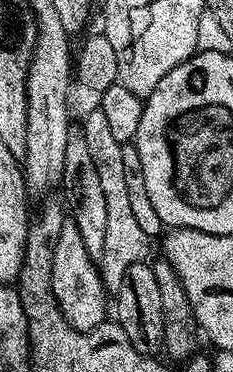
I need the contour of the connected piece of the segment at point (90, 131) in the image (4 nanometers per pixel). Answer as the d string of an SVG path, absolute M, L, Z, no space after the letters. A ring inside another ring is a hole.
M92 110L83 120L81 131L85 143L89 145L89 154L93 158L93 166L97 166L97 178L101 182L101 191L105 193L105 244L97 257L99 277L103 280L104 289L108 293L117 294L121 290L121 282L125 278L125 270L134 264L142 264L151 252L152 237L141 230L141 225L133 219L129 194L125 183L125 166L121 159L121 144L113 138L111 127L107 125L105 114Z

